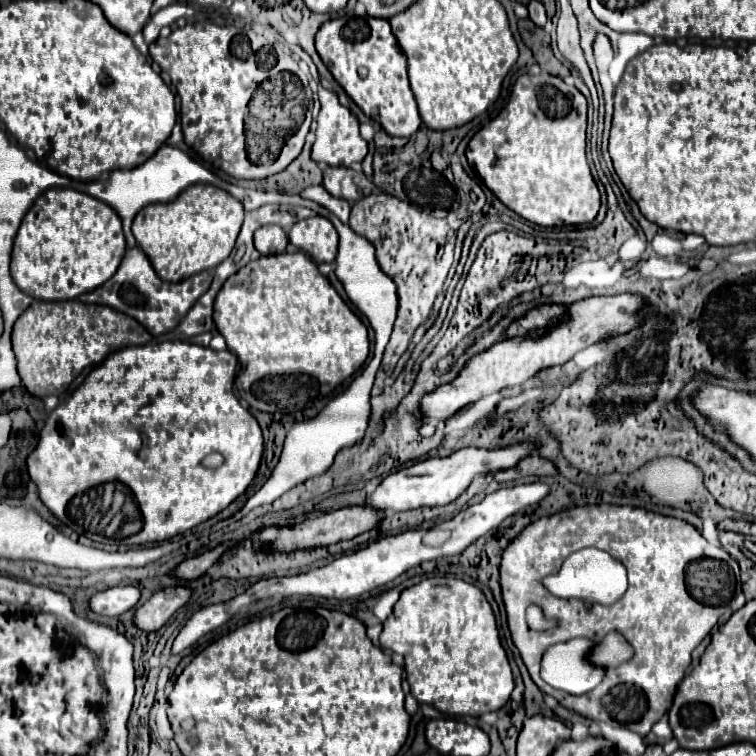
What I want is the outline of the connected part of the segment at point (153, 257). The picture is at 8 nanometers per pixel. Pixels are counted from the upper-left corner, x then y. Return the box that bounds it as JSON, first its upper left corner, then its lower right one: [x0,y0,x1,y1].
[133,184,243,282]

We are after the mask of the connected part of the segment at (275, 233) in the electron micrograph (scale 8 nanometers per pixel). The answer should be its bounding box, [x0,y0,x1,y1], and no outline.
[255,226,289,256]

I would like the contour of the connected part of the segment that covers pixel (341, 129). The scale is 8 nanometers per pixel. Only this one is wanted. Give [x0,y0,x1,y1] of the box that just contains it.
[311,86,367,166]

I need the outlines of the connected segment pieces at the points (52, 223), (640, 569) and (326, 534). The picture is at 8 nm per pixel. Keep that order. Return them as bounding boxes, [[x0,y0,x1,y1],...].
[[11,188,123,300],[499,504,737,736],[271,506,385,552]]

